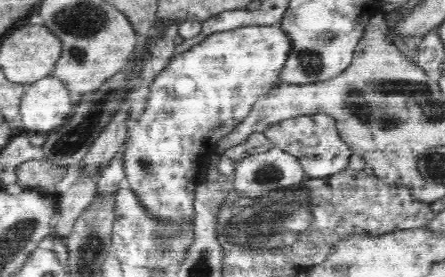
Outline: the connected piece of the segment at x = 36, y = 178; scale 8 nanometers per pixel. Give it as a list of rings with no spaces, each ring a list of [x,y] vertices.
[[[46,158],[31,160],[20,164],[16,168],[16,183],[24,189],[37,192],[55,193],[55,188],[63,184],[63,178],[67,174],[67,168],[55,166]]]

